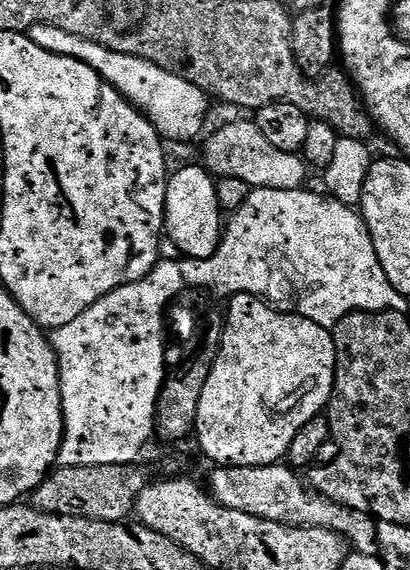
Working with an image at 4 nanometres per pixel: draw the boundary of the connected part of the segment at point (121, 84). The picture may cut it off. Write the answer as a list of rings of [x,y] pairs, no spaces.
[[[36,25],[28,30],[27,35],[31,41],[38,43],[38,47],[46,47],[46,51],[54,51],[56,55],[66,55],[94,67],[94,71],[98,71],[106,83],[113,85],[131,105],[143,113],[144,118],[156,128],[156,134],[165,142],[192,141],[200,132],[205,132],[204,120],[208,117],[210,98],[194,87],[194,83],[146,59],[124,55],[122,51],[110,51],[110,47],[102,47],[102,43],[70,35],[70,31],[62,31],[59,27]]]

